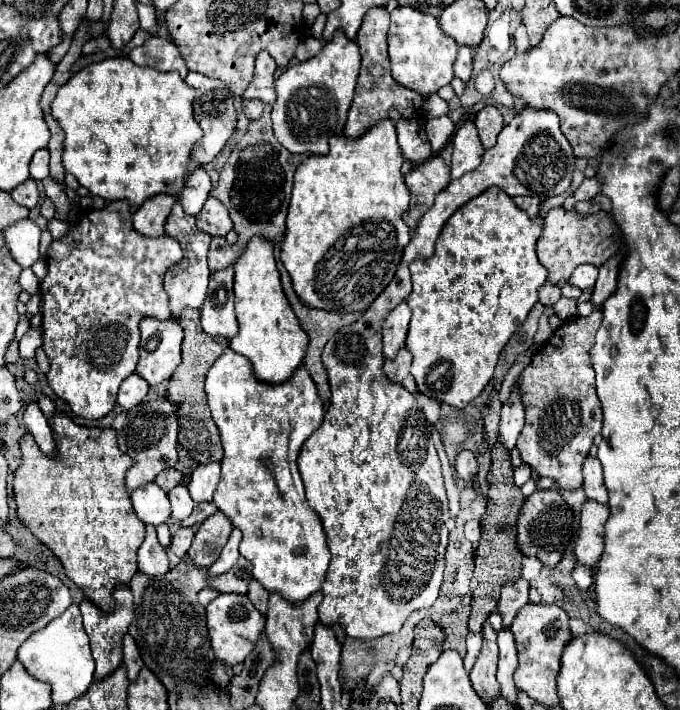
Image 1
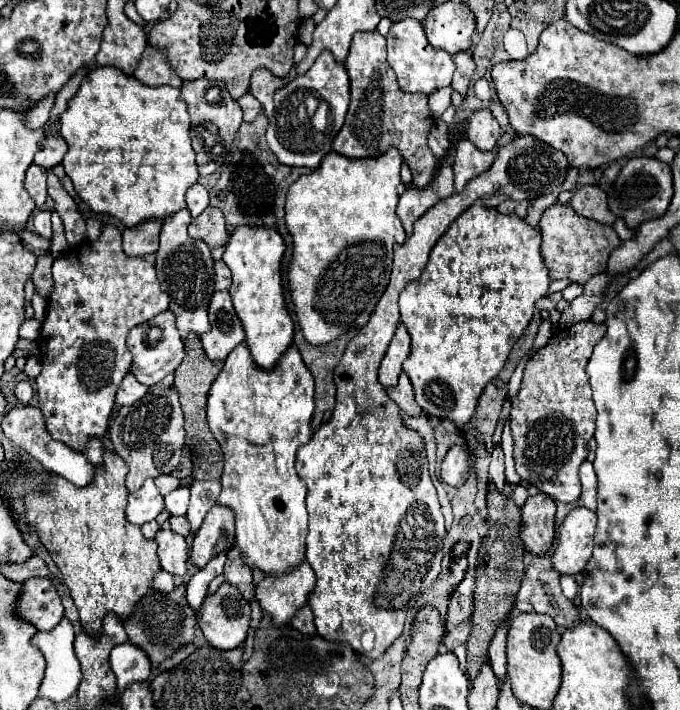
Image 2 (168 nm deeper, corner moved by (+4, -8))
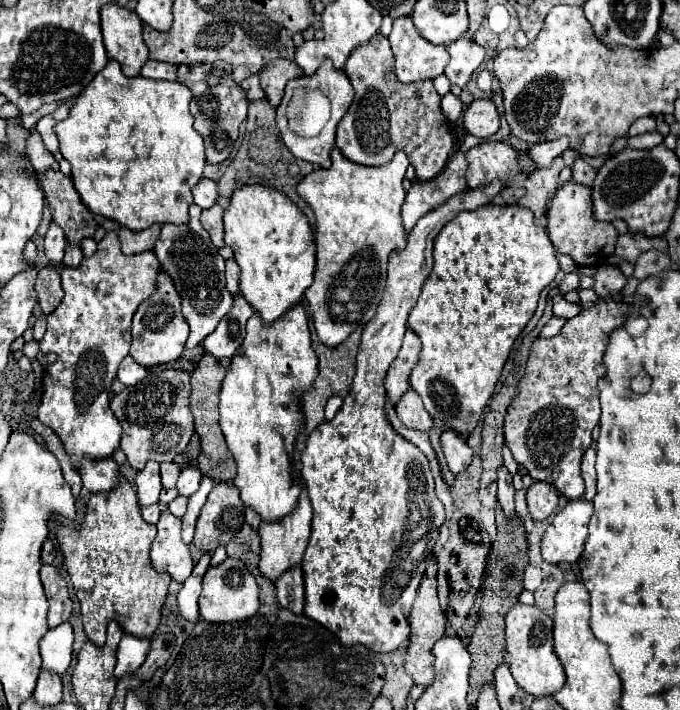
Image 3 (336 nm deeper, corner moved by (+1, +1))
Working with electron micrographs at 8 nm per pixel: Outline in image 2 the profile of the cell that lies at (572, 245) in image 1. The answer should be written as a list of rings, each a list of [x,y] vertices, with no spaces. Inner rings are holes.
[[[554,203],[540,219],[542,233],[542,255],[550,269],[550,279],[570,279],[572,283],[584,285],[590,277],[606,273],[606,263],[610,253],[622,243],[612,227],[600,225],[594,219],[578,215],[570,205]]]

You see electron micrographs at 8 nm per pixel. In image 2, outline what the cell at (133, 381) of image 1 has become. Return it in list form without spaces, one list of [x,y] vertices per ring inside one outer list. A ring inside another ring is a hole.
[[[128,373],[116,393],[116,401],[118,405],[134,405],[140,397],[144,397],[148,391],[146,385],[140,385],[140,381],[136,381],[136,377],[132,373]]]

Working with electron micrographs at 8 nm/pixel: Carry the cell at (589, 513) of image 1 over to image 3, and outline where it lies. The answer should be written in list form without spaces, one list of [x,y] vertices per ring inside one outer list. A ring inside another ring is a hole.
[[[579,498],[571,500],[549,524],[545,536],[541,554],[547,562],[569,562],[575,564],[583,550],[589,536],[589,520],[593,516],[593,504]]]

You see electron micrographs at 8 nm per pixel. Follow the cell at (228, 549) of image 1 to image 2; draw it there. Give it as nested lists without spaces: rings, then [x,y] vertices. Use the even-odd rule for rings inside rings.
[[[226,551],[224,553],[218,553],[206,567],[202,567],[198,573],[192,575],[192,579],[188,581],[186,585],[186,601],[192,609],[200,609],[204,597],[206,597],[206,591],[208,591],[208,583],[222,573],[224,569],[224,561],[226,561]]]

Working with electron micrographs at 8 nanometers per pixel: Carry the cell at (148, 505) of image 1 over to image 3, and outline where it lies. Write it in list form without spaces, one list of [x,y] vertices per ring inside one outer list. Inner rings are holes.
[[[147,462],[143,472],[137,472],[135,486],[137,486],[137,500],[139,500],[141,508],[159,502],[159,492],[163,488],[161,476],[159,476],[159,464]]]

